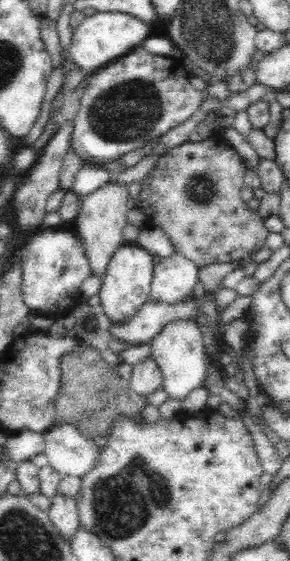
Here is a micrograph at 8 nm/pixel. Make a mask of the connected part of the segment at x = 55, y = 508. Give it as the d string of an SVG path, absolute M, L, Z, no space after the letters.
M57 492L51 499L48 507L48 516L57 526L63 537L69 539L77 527L80 526L78 518L78 503L76 498Z

